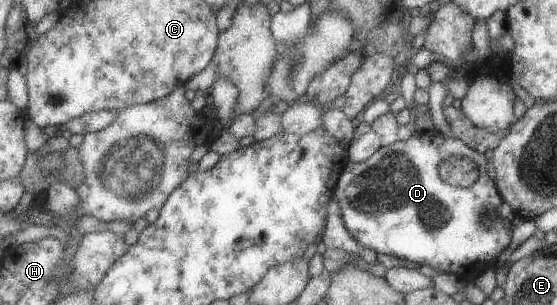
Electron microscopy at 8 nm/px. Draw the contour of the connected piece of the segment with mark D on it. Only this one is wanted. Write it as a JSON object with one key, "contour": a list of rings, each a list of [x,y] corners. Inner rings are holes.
{"contour":[[[438,130],[414,132],[407,140],[385,141],[363,162],[347,161],[333,197],[345,230],[362,248],[417,265],[427,264],[439,273],[455,274],[457,279],[471,283],[486,269],[494,268],[497,255],[507,247],[511,236],[499,214],[491,226],[483,226],[483,218],[489,210],[495,210],[503,203],[494,182],[487,176],[488,167],[489,161],[483,153],[469,148],[459,139],[443,136]],[[449,156],[469,158],[477,164],[478,177],[471,186],[453,187],[439,178],[437,166]]]}

